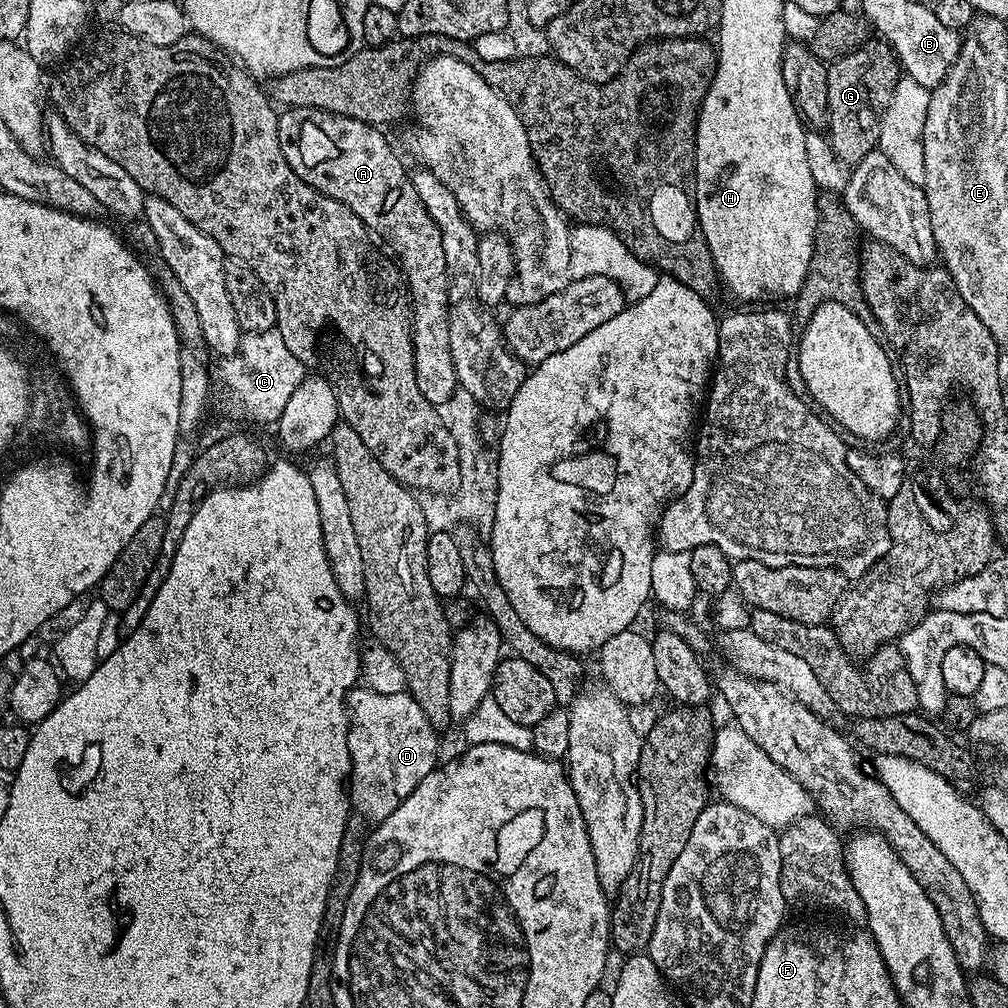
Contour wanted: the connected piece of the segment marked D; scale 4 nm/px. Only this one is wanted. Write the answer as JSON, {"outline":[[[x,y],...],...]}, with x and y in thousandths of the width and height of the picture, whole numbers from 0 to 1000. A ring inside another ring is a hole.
{"outline":[[[354,681],[345,687],[345,703],[346,799],[352,809],[374,817],[393,806],[415,776],[434,761],[436,729],[404,686],[375,688]]]}

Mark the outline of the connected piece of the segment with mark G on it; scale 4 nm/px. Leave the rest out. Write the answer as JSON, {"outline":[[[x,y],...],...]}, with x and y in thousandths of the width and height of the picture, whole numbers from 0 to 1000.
{"outline":[[[872,43],[856,44],[843,54],[826,61],[821,66],[819,134],[829,155],[842,165],[848,165],[855,156],[870,146],[873,129],[869,102],[872,99],[873,102],[880,100],[889,80],[895,75],[888,52],[880,43]]]}

